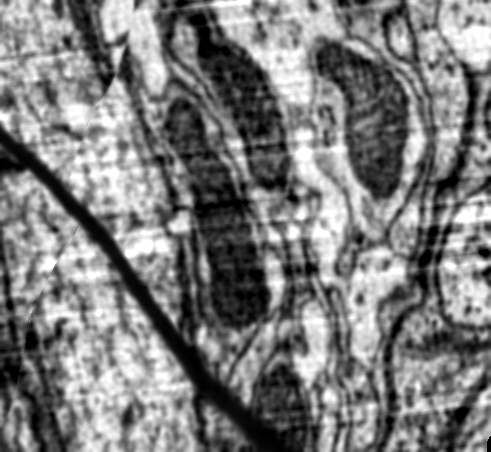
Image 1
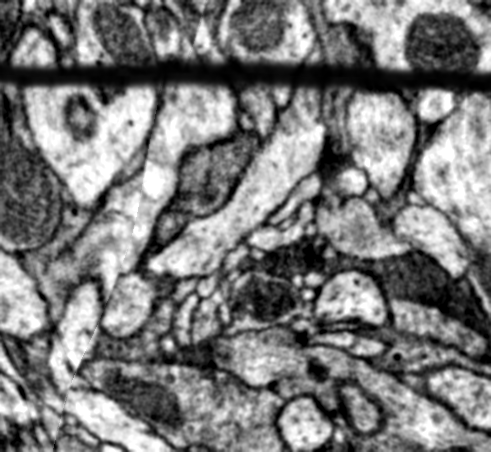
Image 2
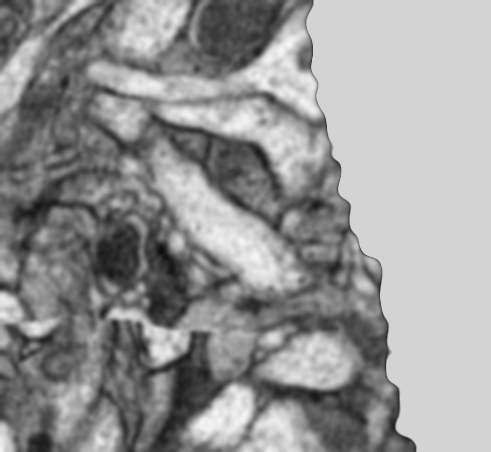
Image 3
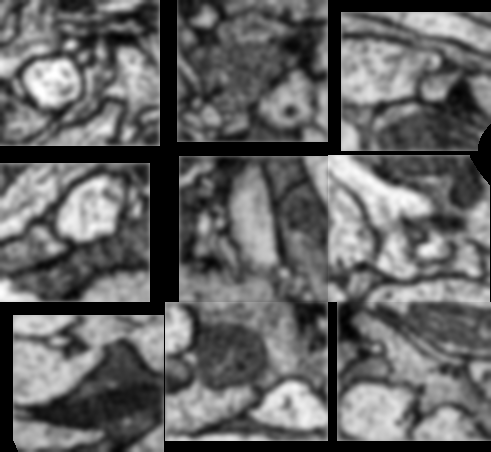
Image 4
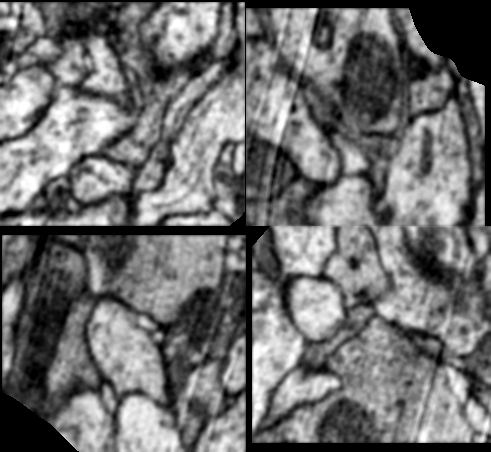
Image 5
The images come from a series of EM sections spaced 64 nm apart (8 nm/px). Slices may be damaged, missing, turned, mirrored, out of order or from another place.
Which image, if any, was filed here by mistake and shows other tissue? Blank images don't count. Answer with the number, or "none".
1

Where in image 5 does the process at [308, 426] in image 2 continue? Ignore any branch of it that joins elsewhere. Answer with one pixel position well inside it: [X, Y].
[92, 179]

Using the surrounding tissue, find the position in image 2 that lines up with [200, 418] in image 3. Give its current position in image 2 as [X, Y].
[444, 266]

